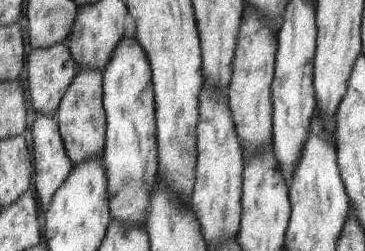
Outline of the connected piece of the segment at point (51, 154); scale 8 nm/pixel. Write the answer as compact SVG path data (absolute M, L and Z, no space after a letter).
M36 113L32 126L34 153L35 153L35 190L39 193L40 205L43 205L44 212L51 207L55 193L67 181L74 170L74 162L67 153L66 143L63 142L62 134L59 132L59 121L53 114Z

